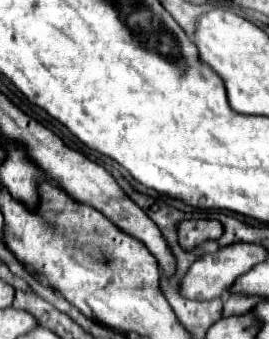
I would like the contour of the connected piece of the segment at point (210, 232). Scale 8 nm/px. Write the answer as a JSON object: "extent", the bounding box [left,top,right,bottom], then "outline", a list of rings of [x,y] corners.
{"extent":[179,219,223,251],"outline":[[[217,219],[183,221],[179,225],[179,245],[185,251],[193,251],[205,241],[217,241],[223,235],[223,225]]]}

